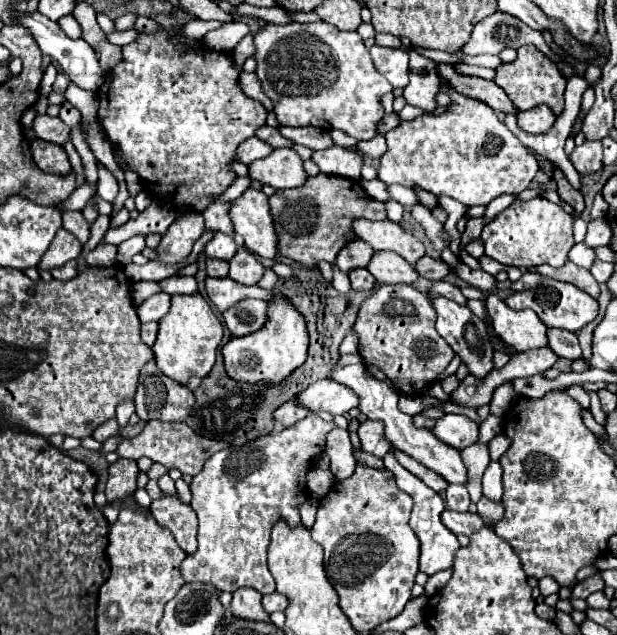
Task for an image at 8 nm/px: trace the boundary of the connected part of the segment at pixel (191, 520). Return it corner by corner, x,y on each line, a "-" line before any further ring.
169,474
161,476
159,480
161,490
165,492
165,498
159,502
165,504
165,510
151,510
151,514
157,518
157,522
165,528
169,528
177,540
177,544
187,552
193,554
197,550
197,516
195,510
177,510
181,504
177,500
175,482

